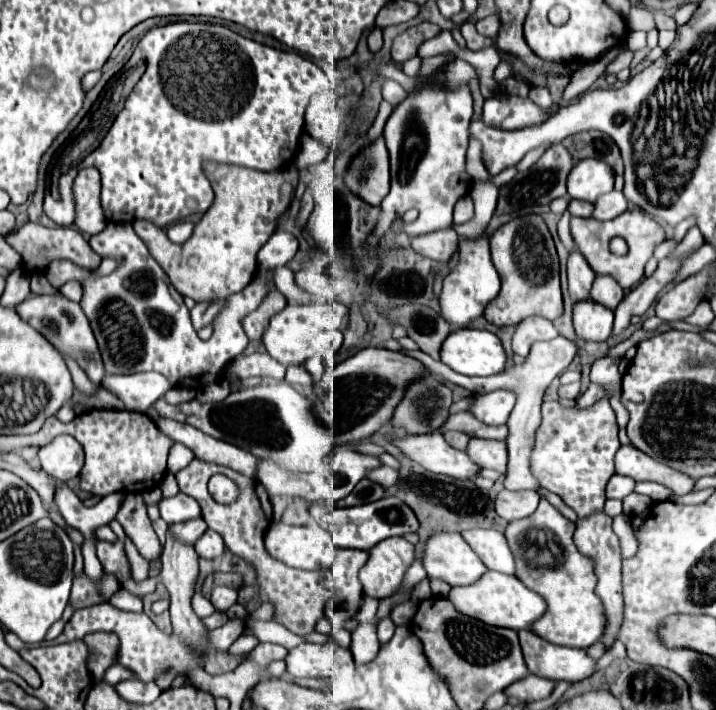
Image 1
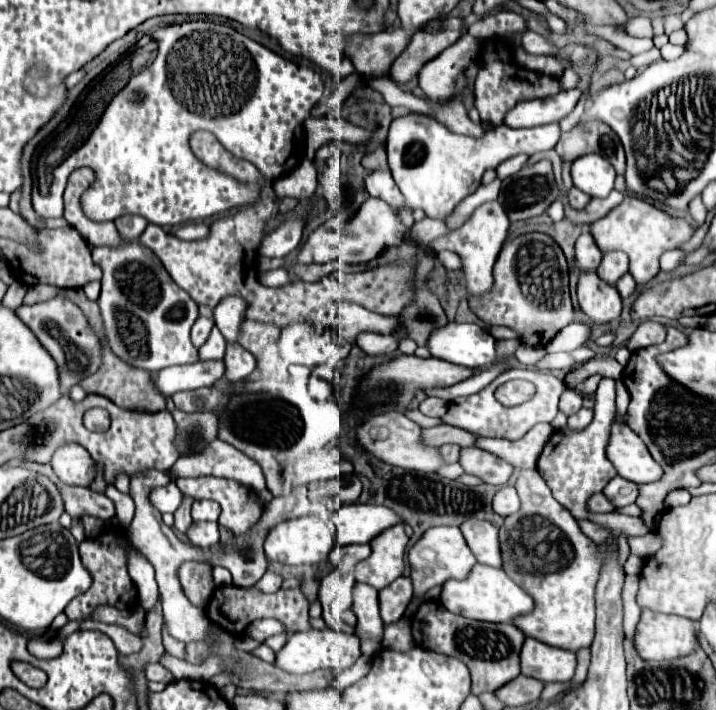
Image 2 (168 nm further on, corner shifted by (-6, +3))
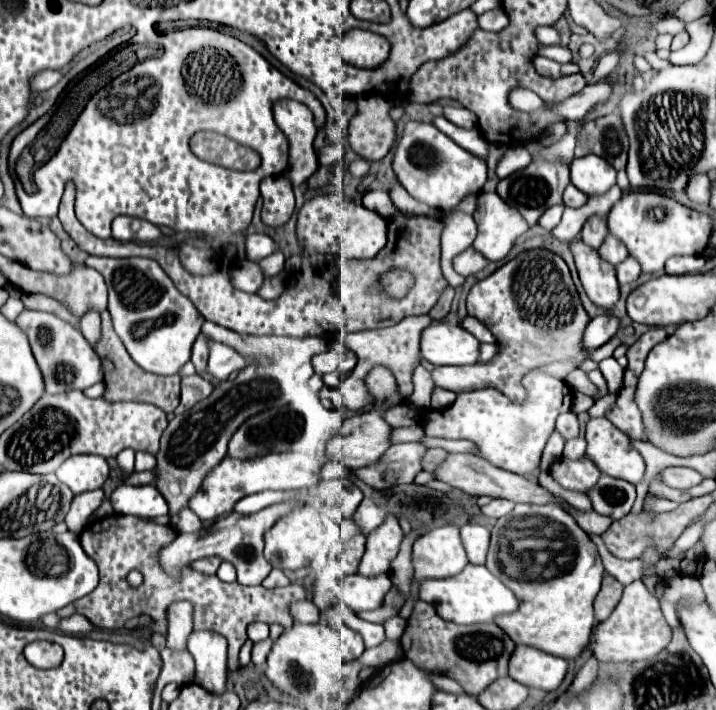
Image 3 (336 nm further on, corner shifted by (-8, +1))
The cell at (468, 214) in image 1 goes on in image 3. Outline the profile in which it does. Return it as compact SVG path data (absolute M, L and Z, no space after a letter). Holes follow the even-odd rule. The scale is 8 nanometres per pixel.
M480 193L474 221L478 225L474 249L490 261L504 259L516 237L530 229L524 217L506 205L498 193Z

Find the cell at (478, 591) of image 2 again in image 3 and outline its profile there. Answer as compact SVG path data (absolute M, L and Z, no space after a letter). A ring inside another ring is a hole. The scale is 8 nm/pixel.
M466 565L464 571L458 573L456 577L424 581L424 585L420 585L420 599L434 605L434 609L446 621L460 625L492 623L494 617L518 609L518 599L514 597L514 593L498 577L494 577L484 565Z

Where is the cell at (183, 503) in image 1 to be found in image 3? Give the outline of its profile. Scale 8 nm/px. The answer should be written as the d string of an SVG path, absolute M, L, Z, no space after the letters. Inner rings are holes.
M118 485L110 503L114 513L118 515L134 515L134 517L160 517L168 515L168 505L160 491L154 485Z

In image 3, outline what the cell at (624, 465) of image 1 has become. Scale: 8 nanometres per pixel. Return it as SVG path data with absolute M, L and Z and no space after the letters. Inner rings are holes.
M602 417L588 421L586 443L586 455L604 475L624 479L632 485L642 481L646 469L642 455L608 419Z

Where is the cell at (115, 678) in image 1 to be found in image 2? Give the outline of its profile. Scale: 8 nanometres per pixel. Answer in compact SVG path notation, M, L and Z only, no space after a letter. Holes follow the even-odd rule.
M146 663L146 665L144 665L144 675L146 675L148 681L162 681L162 683L174 681L172 673L166 671L160 663Z

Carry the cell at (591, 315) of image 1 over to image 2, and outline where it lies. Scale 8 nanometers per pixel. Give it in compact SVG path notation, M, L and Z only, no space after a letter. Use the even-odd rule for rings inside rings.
M580 271L578 303L584 315L594 323L610 323L622 313L622 299L616 287L604 283L592 271Z

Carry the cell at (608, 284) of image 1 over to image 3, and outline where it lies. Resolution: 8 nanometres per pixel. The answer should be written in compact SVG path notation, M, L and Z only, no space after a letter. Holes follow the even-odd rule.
M608 235L608 237L604 239L604 245L600 245L598 253L600 253L602 259L610 261L612 265L618 265L620 261L624 261L624 259L628 257L626 245L624 245L620 239L616 239L614 235Z

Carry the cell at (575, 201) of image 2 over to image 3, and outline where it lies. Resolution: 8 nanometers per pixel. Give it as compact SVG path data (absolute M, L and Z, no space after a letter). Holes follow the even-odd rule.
M574 185L566 187L566 191L564 191L564 205L568 205L568 207L582 207L586 201L588 201L586 193L576 189Z

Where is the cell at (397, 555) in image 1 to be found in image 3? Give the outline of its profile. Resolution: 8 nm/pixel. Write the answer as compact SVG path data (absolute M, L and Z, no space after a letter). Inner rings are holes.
M392 513L386 515L384 523L368 535L366 553L362 557L358 573L366 575L366 577L378 575L378 573L388 573L390 561L396 557L402 537L404 537L404 533L398 525L398 519L392 517Z

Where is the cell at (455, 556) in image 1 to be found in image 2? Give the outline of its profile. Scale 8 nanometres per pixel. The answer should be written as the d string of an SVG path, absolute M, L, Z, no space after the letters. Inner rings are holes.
M432 527L408 551L408 561L412 567L410 577L414 583L414 598L420 603L430 587L442 585L448 579L466 579L466 575L470 575L472 567L476 565L474 553L470 551L468 543L464 541L460 527Z

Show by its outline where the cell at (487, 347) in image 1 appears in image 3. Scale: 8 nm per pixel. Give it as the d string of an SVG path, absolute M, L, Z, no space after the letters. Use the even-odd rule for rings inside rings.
M432 323L420 335L420 355L432 365L472 365L478 361L480 341L458 325Z

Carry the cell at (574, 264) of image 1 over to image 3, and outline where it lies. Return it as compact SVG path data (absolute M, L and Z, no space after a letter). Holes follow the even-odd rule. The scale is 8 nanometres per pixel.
M590 217L586 223L584 223L584 229L580 233L582 241L588 243L590 247L598 249L604 241L604 237L608 235L608 225L606 225L606 217Z

